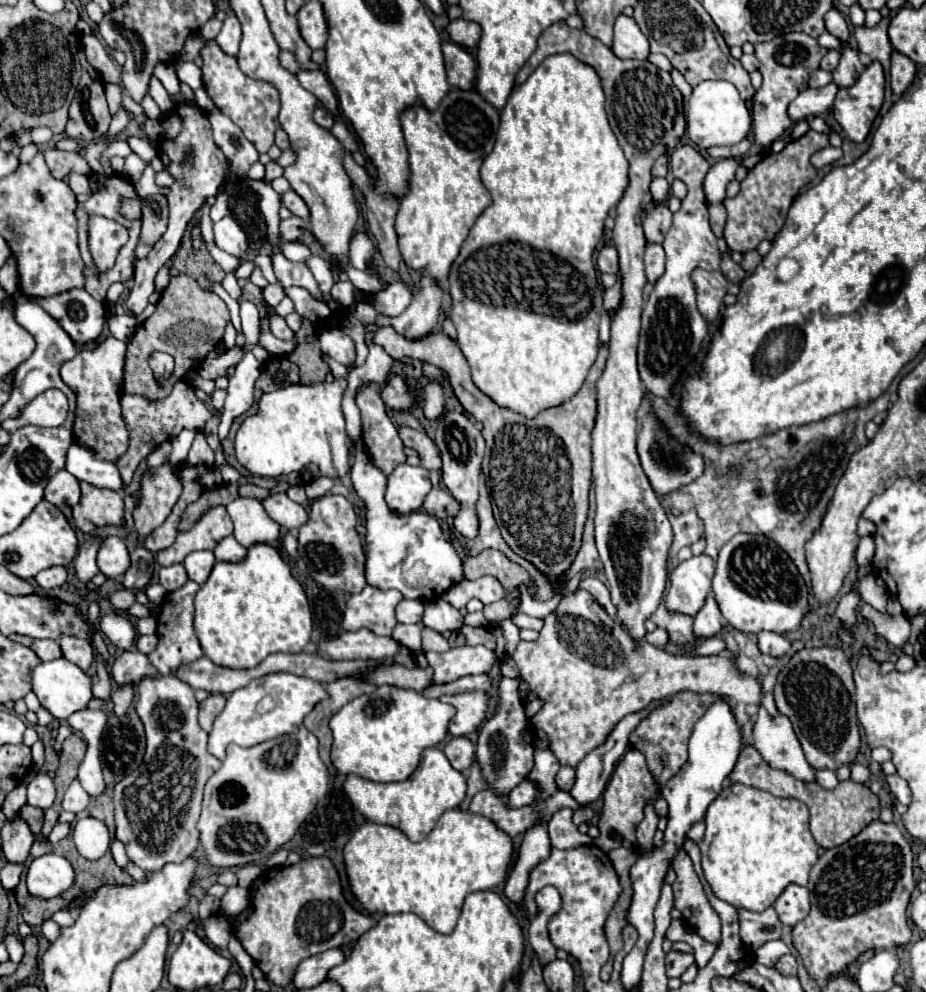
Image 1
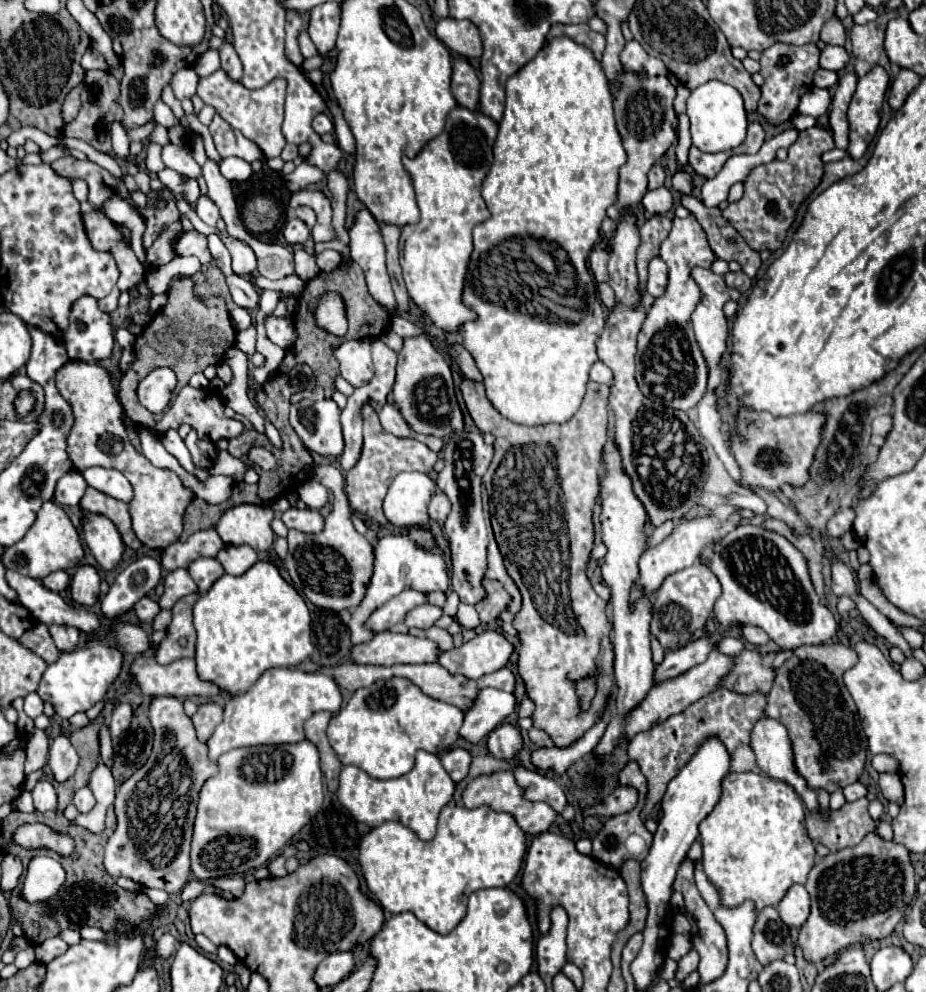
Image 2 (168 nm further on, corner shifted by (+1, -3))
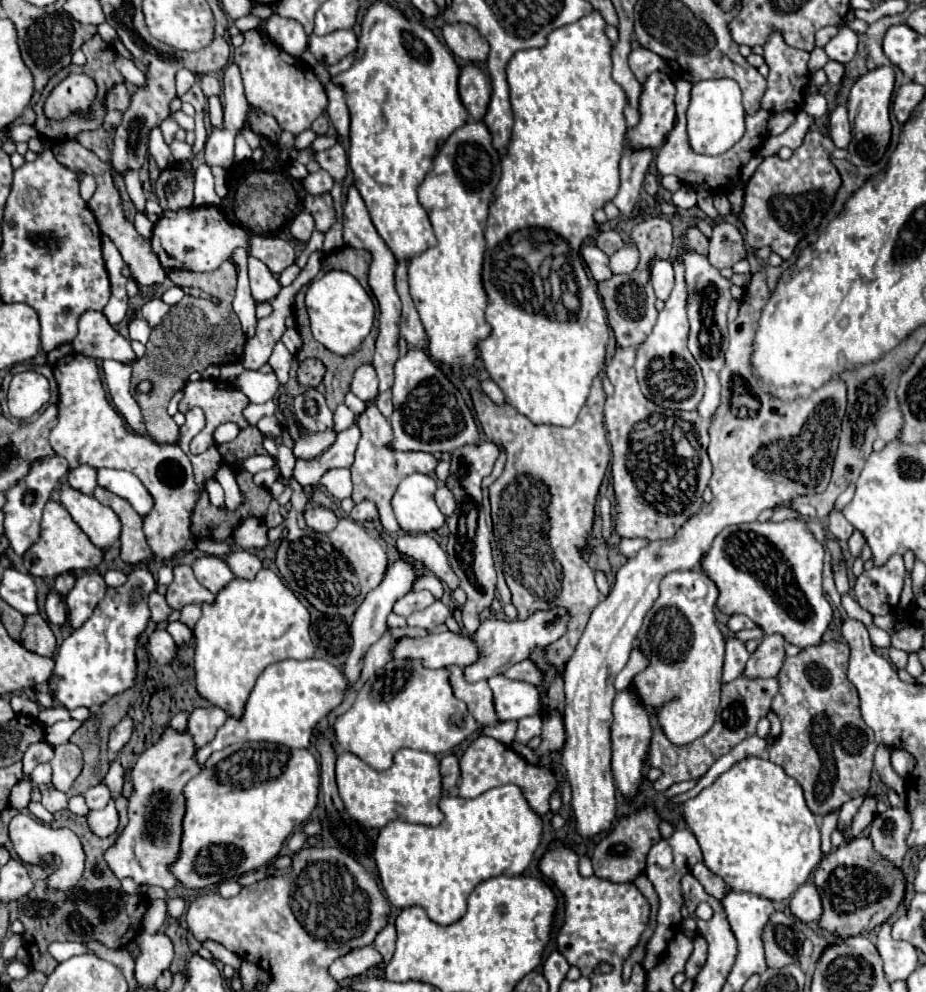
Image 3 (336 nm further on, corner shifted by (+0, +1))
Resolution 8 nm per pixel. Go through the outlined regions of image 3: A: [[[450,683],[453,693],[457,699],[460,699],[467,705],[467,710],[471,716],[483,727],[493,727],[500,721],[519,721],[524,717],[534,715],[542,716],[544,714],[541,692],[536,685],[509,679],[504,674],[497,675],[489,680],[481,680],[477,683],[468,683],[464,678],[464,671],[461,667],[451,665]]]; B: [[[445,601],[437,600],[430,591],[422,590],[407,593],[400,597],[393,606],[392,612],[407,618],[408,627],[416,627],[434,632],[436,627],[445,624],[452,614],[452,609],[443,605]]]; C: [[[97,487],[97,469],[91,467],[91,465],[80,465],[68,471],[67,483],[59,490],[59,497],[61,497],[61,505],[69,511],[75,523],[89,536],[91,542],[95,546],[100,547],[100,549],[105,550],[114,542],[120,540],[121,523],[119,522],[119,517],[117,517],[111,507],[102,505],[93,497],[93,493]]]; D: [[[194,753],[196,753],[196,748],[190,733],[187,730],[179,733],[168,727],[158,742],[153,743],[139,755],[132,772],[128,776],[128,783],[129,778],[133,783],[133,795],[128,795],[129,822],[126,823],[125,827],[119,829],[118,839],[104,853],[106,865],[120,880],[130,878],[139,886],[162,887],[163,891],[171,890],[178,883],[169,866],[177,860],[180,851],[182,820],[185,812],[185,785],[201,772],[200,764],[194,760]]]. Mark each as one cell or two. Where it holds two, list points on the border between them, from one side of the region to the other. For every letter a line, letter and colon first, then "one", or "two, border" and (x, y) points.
A: two, border (488, 680), (488, 686), (492, 690), (493, 708), (500, 720)
B: two, border (438, 600), (424, 608), (415, 610), (406, 617)
C: two, border (67, 481), (78, 491), (92, 495)
D: one

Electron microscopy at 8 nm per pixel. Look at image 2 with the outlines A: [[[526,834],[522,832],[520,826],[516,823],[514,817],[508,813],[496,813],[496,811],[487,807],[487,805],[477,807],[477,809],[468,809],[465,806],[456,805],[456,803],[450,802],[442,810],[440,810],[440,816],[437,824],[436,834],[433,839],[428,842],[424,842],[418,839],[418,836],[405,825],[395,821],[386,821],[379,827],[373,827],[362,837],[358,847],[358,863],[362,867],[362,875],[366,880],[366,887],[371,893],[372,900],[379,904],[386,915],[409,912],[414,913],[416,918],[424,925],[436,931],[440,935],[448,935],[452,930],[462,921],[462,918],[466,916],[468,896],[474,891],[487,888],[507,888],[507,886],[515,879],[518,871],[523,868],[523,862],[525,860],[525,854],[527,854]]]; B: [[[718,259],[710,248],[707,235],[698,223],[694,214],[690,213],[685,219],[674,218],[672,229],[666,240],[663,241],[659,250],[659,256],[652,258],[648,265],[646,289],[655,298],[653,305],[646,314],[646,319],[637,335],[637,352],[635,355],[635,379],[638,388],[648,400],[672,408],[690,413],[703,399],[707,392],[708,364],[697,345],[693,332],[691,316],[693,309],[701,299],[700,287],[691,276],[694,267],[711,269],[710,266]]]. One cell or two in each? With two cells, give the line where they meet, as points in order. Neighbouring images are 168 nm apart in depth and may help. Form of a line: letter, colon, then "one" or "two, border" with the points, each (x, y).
A: one
B: two, border (659, 255), (667, 267), (667, 282), (664, 292), (655, 298)

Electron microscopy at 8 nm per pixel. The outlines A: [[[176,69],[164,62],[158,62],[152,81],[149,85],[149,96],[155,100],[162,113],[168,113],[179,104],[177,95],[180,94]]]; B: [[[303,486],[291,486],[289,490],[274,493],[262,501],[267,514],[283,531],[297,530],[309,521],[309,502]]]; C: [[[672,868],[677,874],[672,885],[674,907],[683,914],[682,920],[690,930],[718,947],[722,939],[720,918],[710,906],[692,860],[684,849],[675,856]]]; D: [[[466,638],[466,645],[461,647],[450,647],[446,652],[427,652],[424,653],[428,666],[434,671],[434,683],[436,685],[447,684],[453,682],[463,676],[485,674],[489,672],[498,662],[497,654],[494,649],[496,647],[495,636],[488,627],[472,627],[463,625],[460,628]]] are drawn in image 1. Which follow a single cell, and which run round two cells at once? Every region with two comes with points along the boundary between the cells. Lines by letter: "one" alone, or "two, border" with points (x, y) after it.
A: two, border (153, 77), (164, 87), (168, 98), (174, 104)
B: two, border (285, 491), (291, 499), (306, 507)
C: one
D: two, border (466, 645), (481, 644), (493, 649)

